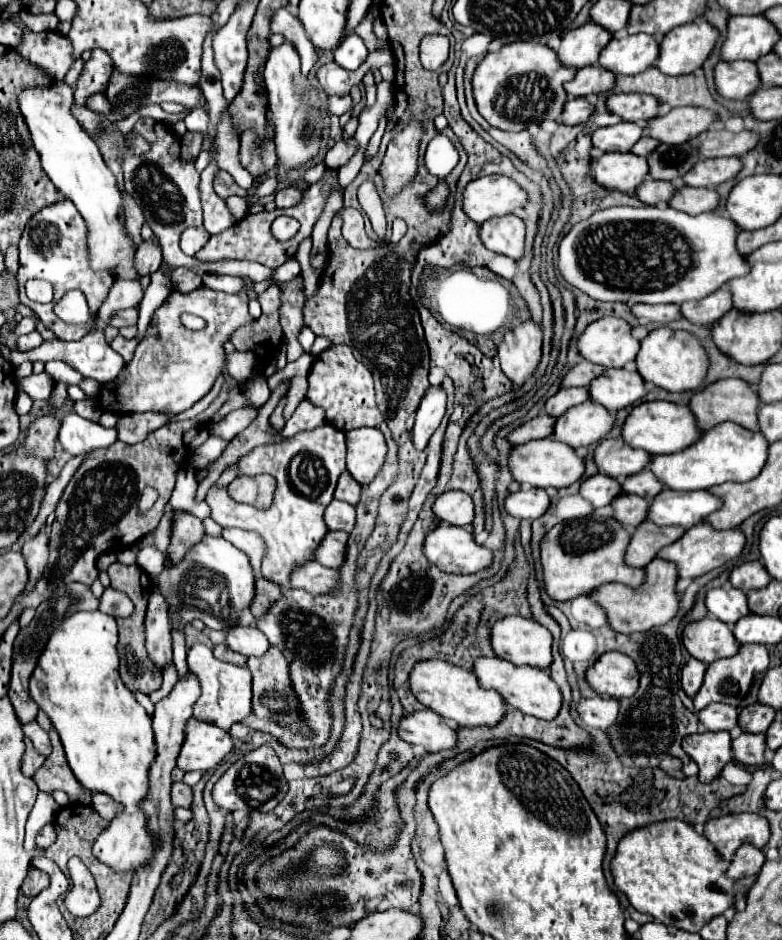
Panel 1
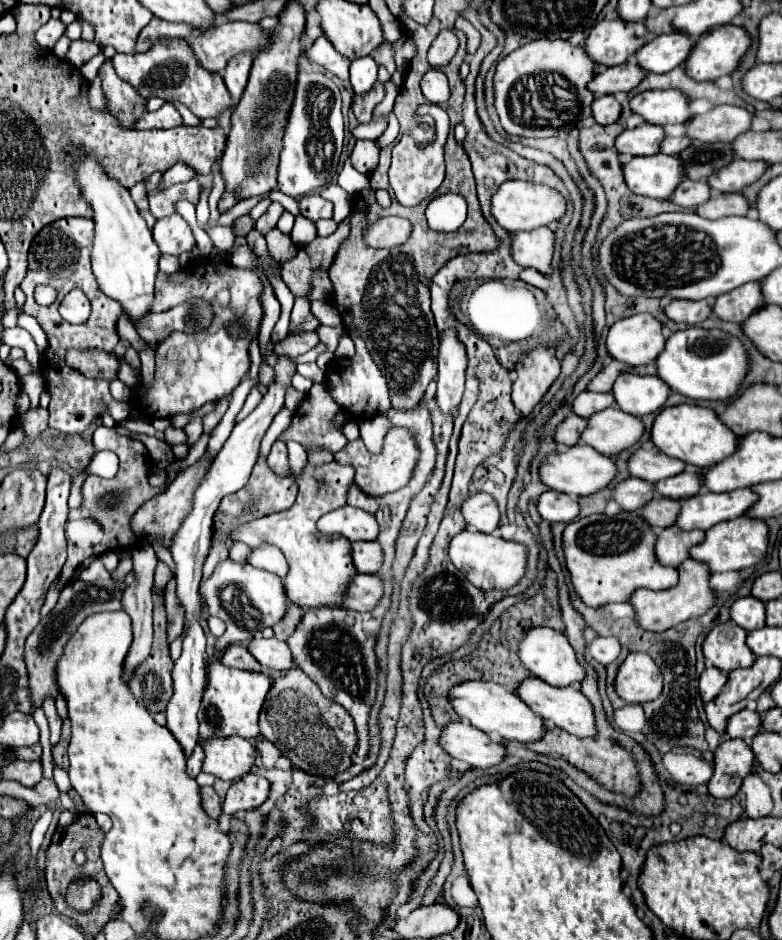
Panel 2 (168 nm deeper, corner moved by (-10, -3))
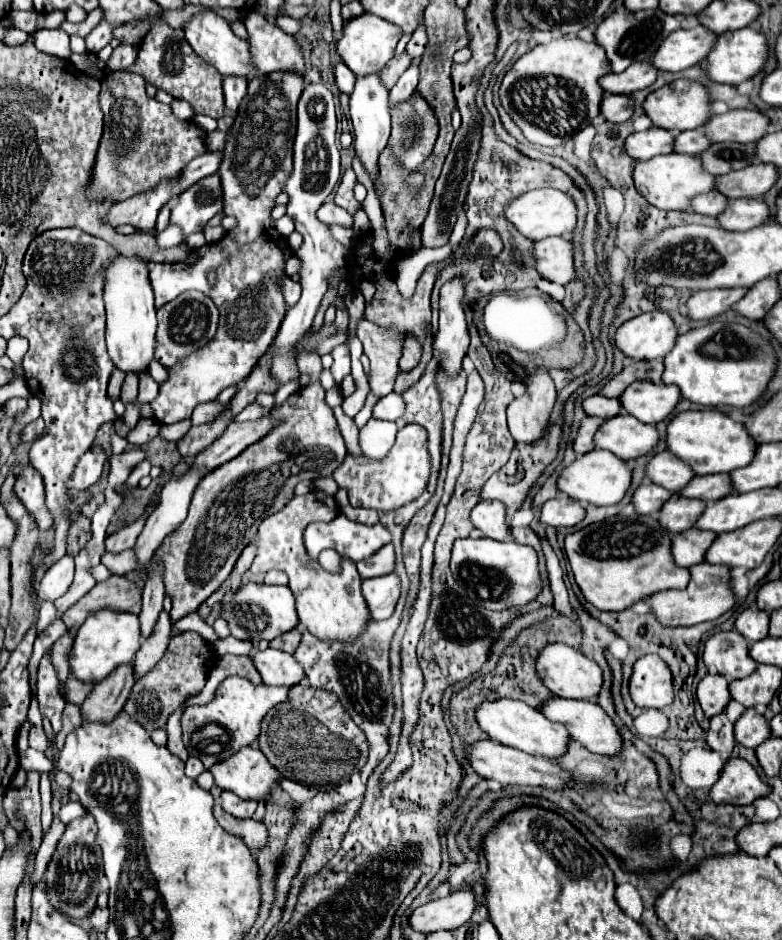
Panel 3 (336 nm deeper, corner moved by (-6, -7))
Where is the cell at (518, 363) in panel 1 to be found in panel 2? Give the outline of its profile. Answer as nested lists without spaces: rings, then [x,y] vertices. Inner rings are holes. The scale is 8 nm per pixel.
[[[538,347],[524,353],[516,365],[516,383],[512,389],[514,407],[528,417],[532,409],[542,401],[550,385],[560,375],[560,361],[546,347]]]

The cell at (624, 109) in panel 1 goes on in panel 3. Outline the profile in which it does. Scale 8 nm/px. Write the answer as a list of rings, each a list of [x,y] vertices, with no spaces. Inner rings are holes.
[[[678,79],[678,81],[672,81],[670,85],[664,85],[664,87],[656,89],[654,93],[650,93],[644,99],[642,109],[652,119],[652,125],[656,125],[660,129],[668,129],[668,131],[686,131],[686,129],[696,129],[710,119],[708,105],[710,105],[710,99],[708,99],[708,91],[704,85],[700,85],[696,81]]]

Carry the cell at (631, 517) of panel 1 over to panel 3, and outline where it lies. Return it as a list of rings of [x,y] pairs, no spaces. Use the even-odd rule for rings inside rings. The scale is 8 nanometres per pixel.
[[[672,495],[664,507],[658,513],[658,521],[662,523],[662,529],[670,533],[680,533],[692,527],[698,513],[702,513],[706,507],[700,499],[686,499],[682,495]]]

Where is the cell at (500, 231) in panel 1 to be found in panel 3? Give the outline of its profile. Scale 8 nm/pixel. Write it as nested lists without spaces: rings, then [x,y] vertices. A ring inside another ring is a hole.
[[[546,237],[542,241],[534,241],[534,257],[536,257],[536,271],[544,279],[560,285],[566,285],[568,281],[576,279],[572,245],[568,239]]]

